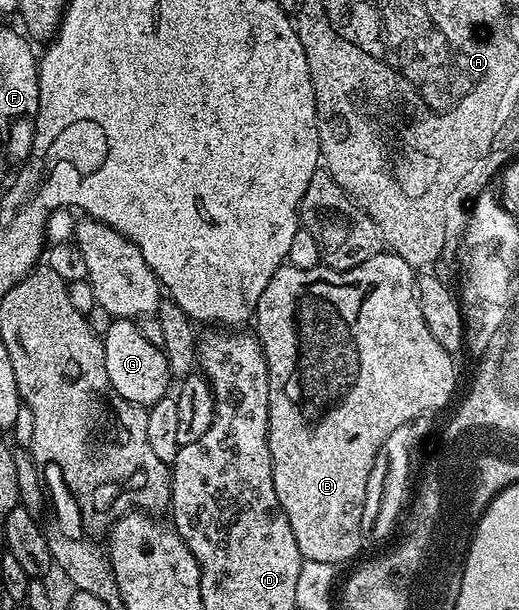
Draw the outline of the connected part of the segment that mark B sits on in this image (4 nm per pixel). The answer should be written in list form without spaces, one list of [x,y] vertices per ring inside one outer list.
[[[380,252],[365,264],[357,264],[357,268],[348,270],[331,270],[322,264],[313,268],[297,268],[284,264],[273,272],[265,292],[261,292],[261,300],[257,300],[257,308],[253,315],[253,333],[259,339],[265,364],[269,372],[269,432],[267,443],[271,453],[273,468],[273,488],[277,492],[279,506],[289,520],[289,528],[293,528],[293,537],[297,539],[297,548],[305,555],[306,560],[321,560],[332,564],[350,563],[351,542],[359,542],[359,528],[351,526],[351,482],[359,488],[359,478],[367,478],[367,458],[363,452],[367,448],[376,448],[377,440],[381,440],[385,431],[391,430],[391,425],[398,424],[401,416],[406,416],[411,422],[419,420],[422,414],[430,410],[439,410],[455,394],[455,362],[453,354],[437,344],[425,317],[422,316],[419,296],[416,293],[416,271],[401,256],[390,252]]]

